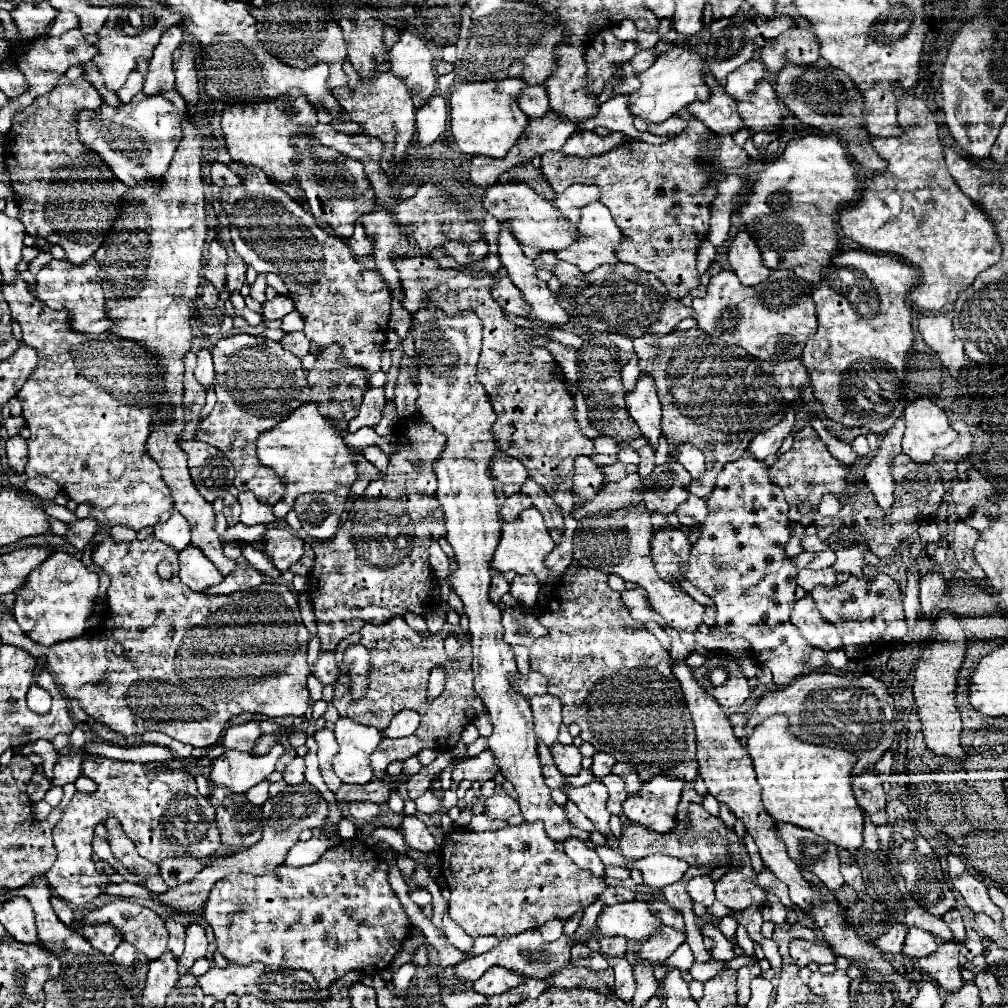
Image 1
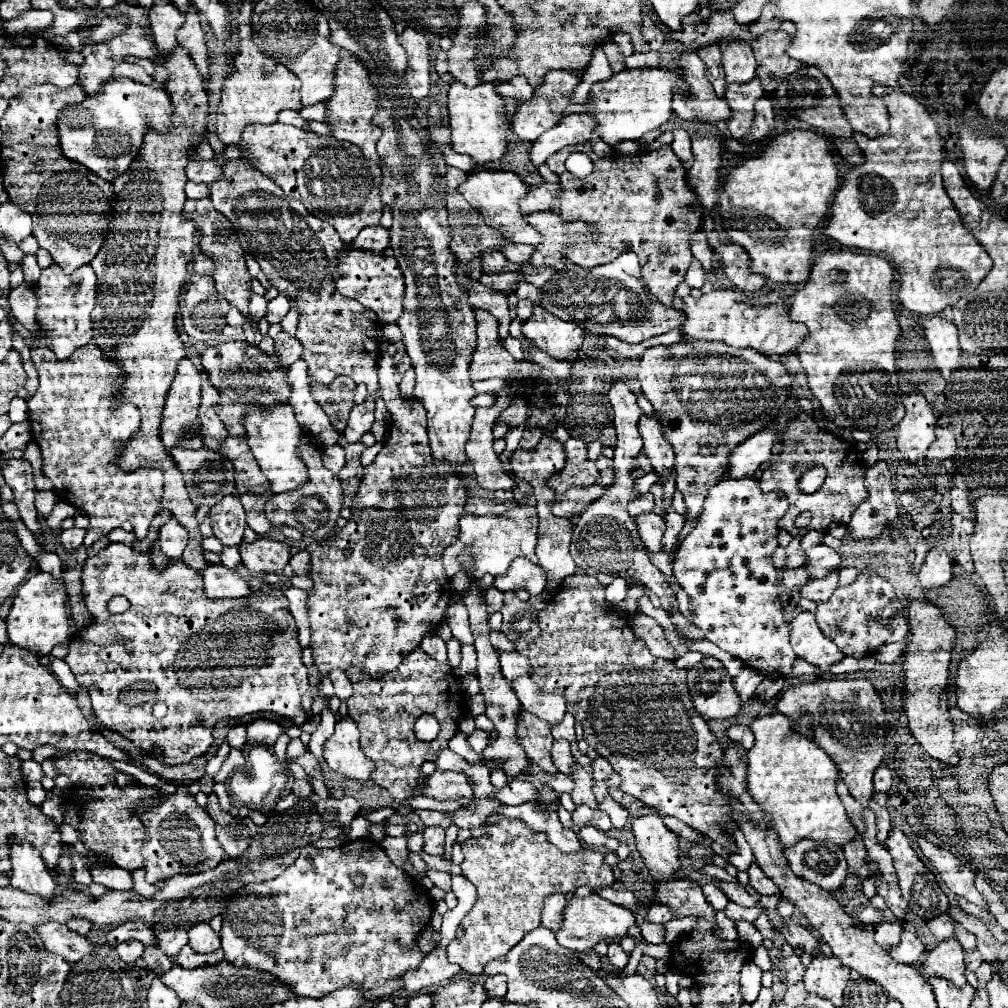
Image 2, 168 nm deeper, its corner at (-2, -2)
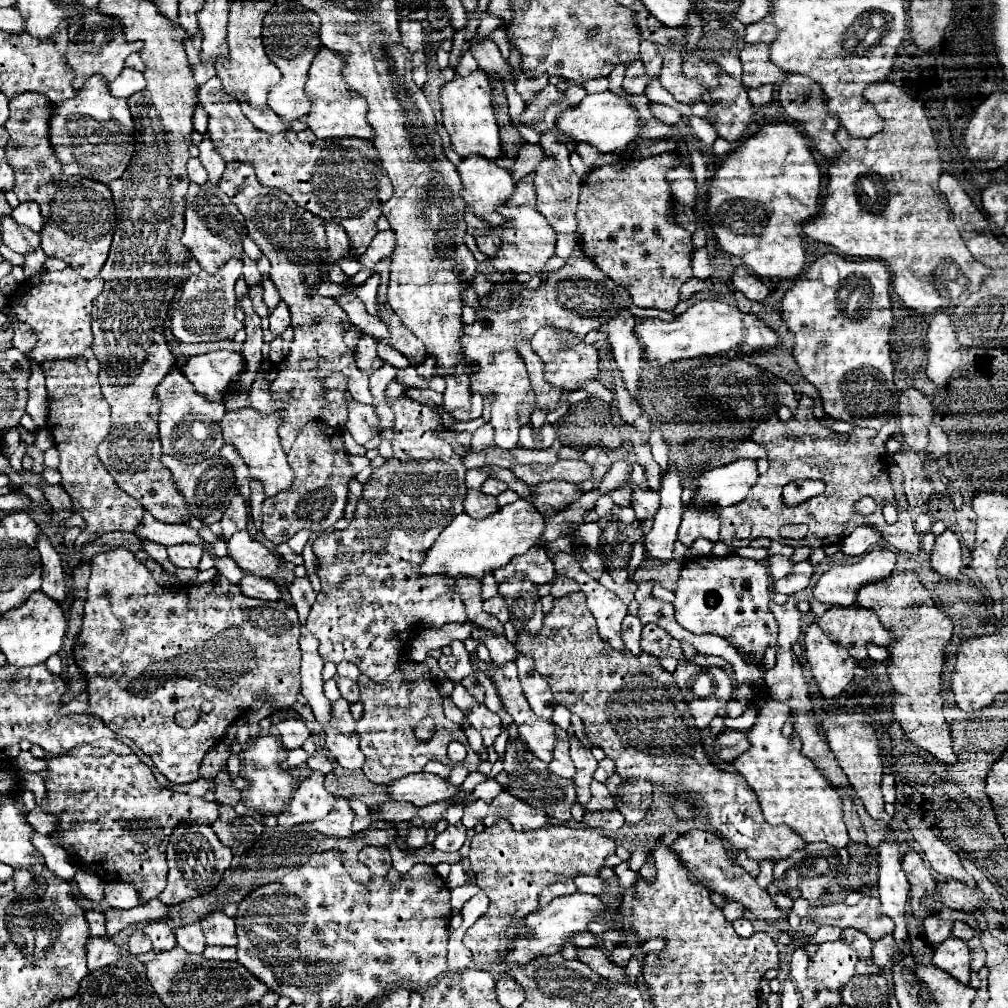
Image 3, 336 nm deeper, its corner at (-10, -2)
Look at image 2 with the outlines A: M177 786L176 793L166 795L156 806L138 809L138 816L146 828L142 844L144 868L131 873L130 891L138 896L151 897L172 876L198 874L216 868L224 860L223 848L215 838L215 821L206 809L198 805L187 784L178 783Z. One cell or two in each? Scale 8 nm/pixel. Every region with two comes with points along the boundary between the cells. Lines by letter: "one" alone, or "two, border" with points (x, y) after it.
A: two, border (144, 868), (145, 878), (148, 881), (164, 881)

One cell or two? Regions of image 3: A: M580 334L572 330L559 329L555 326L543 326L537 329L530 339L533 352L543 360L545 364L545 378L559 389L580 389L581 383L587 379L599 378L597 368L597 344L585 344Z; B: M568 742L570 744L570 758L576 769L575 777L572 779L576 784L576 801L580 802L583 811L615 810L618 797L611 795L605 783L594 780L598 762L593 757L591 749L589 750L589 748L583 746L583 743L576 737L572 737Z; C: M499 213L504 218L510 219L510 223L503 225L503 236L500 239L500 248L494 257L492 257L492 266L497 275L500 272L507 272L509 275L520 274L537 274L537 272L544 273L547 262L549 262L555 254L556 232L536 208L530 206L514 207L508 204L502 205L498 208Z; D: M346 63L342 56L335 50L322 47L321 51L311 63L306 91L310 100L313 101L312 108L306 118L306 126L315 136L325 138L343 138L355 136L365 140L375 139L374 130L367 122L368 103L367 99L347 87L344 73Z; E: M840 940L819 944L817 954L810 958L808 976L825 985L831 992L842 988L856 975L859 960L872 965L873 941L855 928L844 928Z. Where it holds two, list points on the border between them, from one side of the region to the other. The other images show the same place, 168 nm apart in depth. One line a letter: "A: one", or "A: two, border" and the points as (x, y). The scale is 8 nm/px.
A: one
B: two, border (593, 779), (589, 785), (591, 797), (582, 806)
C: one
D: one
E: two, border (840, 939), (853, 948), (859, 959)

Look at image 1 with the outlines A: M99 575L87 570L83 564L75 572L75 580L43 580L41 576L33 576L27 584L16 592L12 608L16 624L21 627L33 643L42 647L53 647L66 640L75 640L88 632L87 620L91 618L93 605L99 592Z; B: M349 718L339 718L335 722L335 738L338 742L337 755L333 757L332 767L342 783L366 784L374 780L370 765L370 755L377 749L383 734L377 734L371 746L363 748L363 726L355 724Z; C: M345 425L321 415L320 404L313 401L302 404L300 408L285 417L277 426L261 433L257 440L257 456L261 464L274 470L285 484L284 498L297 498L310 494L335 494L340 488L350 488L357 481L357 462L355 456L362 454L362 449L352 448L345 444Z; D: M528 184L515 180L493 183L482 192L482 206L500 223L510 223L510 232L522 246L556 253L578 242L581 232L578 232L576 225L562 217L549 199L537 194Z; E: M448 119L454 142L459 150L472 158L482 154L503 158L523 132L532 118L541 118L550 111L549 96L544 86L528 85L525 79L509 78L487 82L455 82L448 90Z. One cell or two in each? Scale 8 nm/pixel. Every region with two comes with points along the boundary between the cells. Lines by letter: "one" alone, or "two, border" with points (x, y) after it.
A: one
B: one
C: one
D: one
E: two, border (527, 84), (520, 92), (517, 102), (520, 109), (529, 119)

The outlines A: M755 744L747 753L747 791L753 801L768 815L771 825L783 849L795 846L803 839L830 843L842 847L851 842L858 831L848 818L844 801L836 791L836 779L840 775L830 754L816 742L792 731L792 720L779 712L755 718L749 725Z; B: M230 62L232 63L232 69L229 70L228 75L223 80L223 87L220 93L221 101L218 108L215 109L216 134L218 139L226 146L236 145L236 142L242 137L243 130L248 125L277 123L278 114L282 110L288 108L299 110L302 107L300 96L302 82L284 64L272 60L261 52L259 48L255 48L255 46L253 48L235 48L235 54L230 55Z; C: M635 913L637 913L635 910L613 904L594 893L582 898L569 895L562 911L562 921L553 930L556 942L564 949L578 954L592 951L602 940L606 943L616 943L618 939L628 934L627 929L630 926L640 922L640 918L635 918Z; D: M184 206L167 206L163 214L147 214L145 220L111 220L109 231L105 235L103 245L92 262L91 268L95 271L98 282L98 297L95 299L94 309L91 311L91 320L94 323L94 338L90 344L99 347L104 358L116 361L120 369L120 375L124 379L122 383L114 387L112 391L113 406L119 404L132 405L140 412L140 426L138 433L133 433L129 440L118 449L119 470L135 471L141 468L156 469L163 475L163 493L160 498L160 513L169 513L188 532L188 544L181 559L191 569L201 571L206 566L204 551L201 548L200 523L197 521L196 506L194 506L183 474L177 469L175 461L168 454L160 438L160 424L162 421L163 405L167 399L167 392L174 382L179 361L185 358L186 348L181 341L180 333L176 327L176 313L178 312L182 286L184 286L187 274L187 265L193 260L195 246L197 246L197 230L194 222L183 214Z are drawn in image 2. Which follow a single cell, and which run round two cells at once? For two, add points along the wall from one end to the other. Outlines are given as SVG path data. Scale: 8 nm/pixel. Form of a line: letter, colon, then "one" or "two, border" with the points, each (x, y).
A: one
B: one
C: one
D: one

